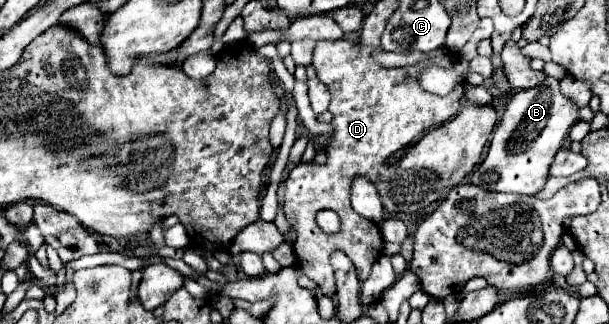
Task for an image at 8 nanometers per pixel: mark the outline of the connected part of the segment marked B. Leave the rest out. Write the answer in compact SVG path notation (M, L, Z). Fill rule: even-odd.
M549 80L551 86L547 86L545 82L537 88L515 92L507 100L501 124L493 132L487 160L483 160L471 176L471 182L475 186L489 192L515 192L529 196L543 190L549 176L549 166L561 146L561 140L579 120L579 108L559 92L559 80ZM489 172L497 172L497 180L491 180Z

